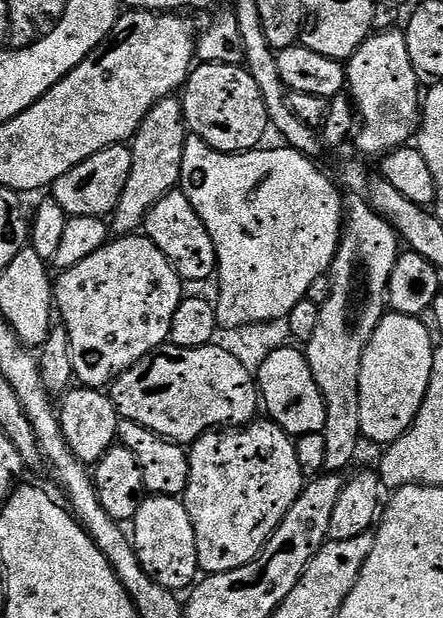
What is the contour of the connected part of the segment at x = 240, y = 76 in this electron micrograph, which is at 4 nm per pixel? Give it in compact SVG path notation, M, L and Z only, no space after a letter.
M198 63L185 79L179 99L188 131L220 152L252 152L264 141L265 131L270 131L259 83L245 66Z

